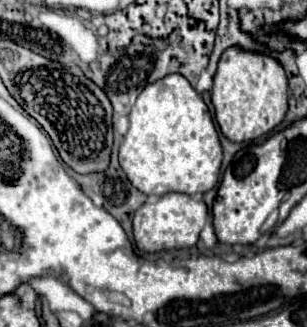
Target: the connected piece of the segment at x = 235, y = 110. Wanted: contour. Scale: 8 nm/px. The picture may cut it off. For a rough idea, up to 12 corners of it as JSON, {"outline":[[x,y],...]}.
{"outline":[[223,51],[211,101],[221,133],[251,141],[287,113],[281,63]]}

